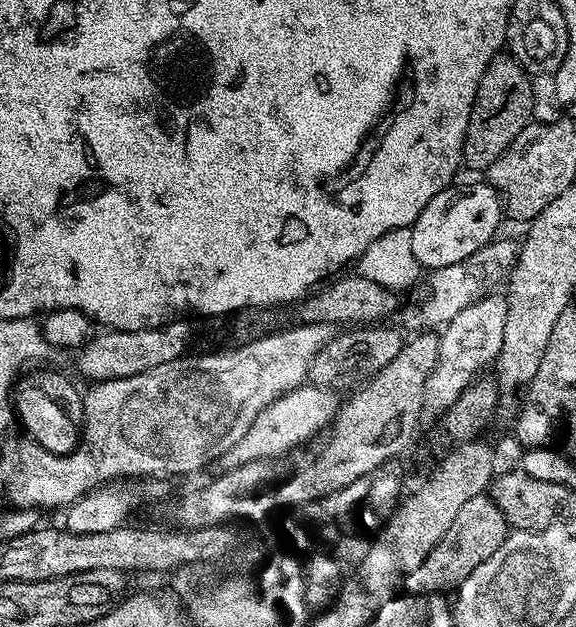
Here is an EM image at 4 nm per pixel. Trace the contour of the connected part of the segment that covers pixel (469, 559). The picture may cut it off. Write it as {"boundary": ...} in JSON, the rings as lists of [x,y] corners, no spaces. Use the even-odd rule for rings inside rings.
{"boundary":[[[481,495],[474,499],[466,499],[462,507],[458,507],[458,515],[454,515],[454,523],[450,523],[450,531],[426,555],[422,567],[418,571],[408,574],[406,581],[409,586],[417,585],[421,594],[439,593],[441,595],[451,594],[460,588],[460,584],[478,567],[478,563],[486,563],[510,532],[510,526],[498,511],[498,507],[492,502],[491,496]]]}

